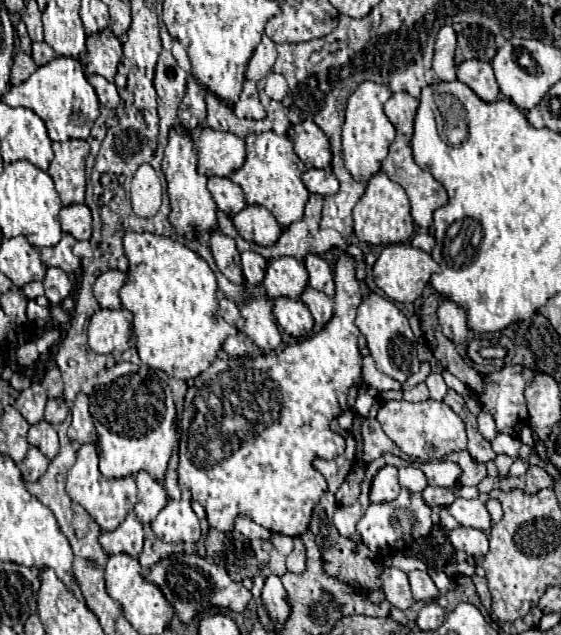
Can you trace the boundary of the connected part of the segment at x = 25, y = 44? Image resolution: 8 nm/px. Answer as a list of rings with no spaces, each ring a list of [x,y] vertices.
[[[20,22],[20,24],[18,24],[16,32],[18,32],[18,38],[20,38],[20,52],[30,54],[30,50],[32,50],[32,40],[30,40],[30,36],[28,36],[28,32],[26,32],[24,22]]]

